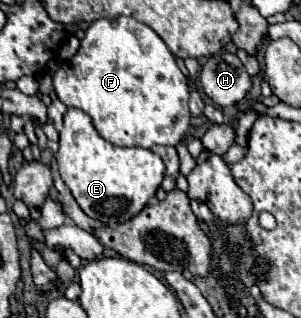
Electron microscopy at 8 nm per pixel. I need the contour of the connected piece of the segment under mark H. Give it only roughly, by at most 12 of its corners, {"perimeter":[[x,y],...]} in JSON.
{"perimeter":[[231,52],[211,56],[203,92],[223,108],[241,102],[251,76]]}

